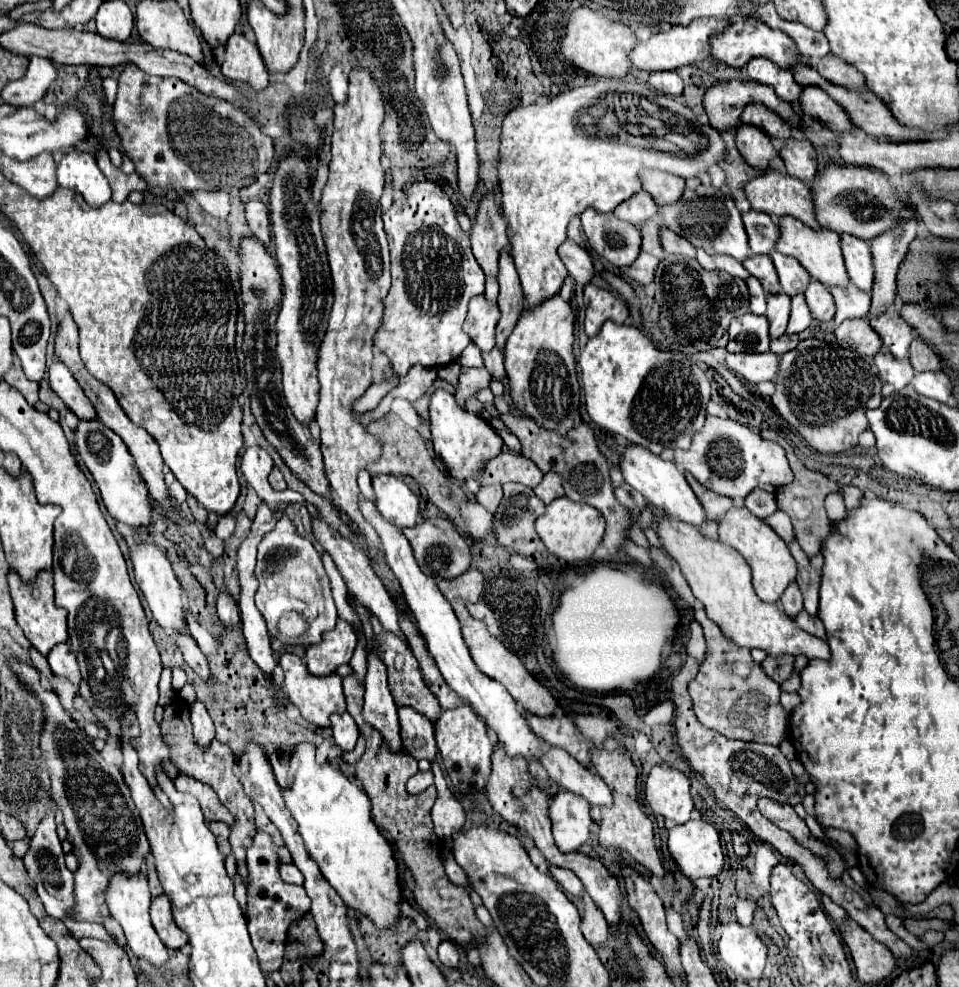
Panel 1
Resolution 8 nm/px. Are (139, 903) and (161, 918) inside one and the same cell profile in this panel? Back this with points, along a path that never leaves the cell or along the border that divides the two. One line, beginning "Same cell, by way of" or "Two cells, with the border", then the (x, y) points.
Two cells, with the border (153, 898), (149, 910), (151, 922), (156, 933), (158, 933), (158, 937), (160, 937), (162, 943), (169, 950)

